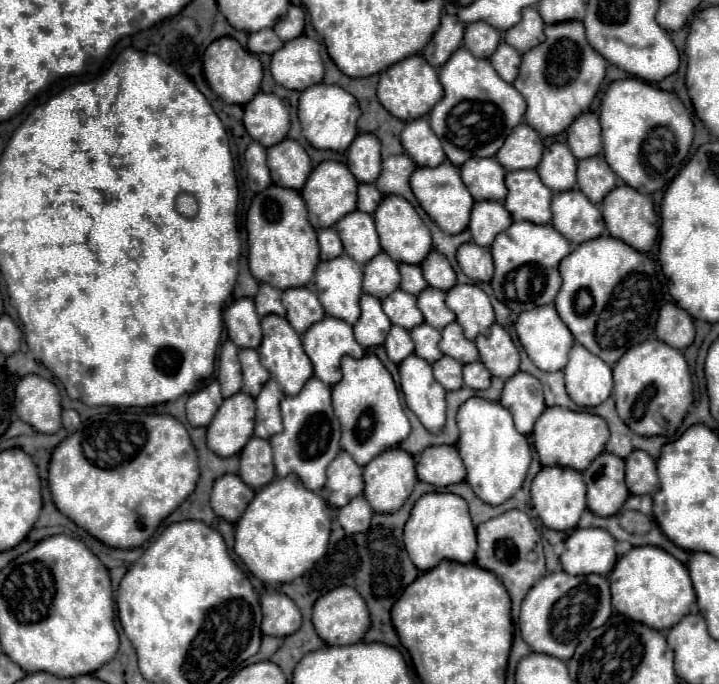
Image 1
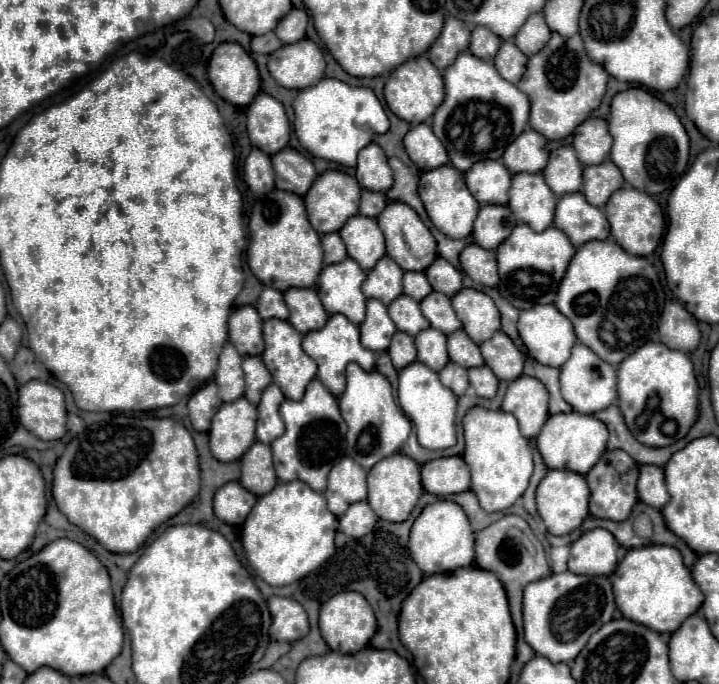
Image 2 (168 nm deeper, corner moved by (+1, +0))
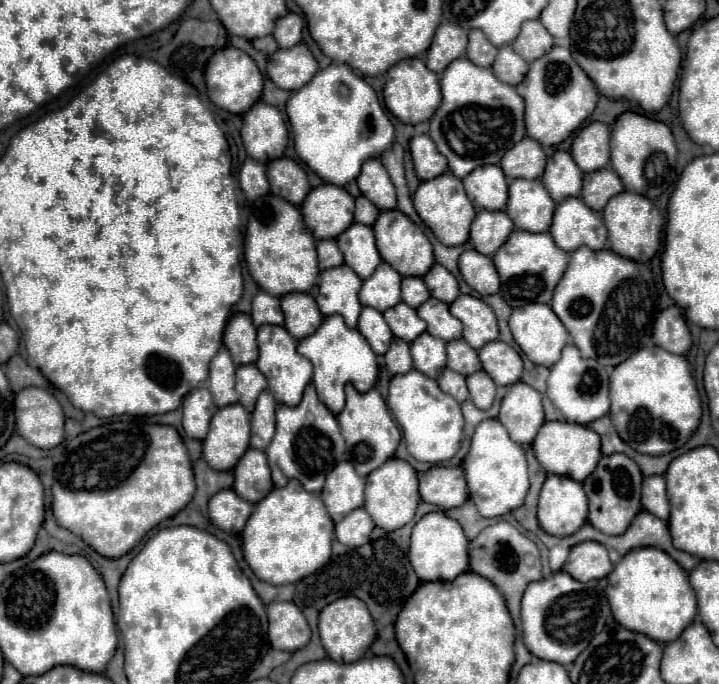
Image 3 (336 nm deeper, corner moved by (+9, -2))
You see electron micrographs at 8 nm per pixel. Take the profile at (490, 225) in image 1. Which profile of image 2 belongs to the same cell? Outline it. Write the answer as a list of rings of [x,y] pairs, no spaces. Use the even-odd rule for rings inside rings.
[[[486,204],[480,208],[476,216],[472,236],[478,246],[484,246],[486,250],[496,250],[496,246],[500,246],[504,238],[508,238],[514,226],[516,226],[516,218],[508,210],[508,206]]]

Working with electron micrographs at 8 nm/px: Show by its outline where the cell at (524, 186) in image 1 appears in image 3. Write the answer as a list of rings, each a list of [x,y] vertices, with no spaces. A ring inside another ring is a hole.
[[[518,178],[518,180],[510,182],[506,212],[508,212],[508,216],[510,216],[510,220],[514,222],[516,228],[524,228],[526,232],[548,232],[550,224],[552,224],[554,208],[556,208],[556,202],[550,198],[542,180],[538,180],[538,178],[536,180]]]

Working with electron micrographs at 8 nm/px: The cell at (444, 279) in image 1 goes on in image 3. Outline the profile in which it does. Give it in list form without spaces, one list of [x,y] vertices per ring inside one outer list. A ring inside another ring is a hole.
[[[434,264],[430,272],[424,276],[424,282],[430,290],[430,294],[446,304],[452,304],[460,296],[458,280],[440,264]]]

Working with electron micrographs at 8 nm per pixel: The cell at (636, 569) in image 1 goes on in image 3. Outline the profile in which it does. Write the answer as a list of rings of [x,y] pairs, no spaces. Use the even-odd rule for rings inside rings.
[[[636,548],[622,556],[608,574],[608,586],[606,596],[614,620],[656,642],[676,640],[696,616],[696,594],[688,584],[688,572],[658,548]]]

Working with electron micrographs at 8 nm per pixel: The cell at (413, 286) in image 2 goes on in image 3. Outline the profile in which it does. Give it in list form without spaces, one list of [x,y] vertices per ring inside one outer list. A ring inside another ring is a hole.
[[[402,278],[402,302],[406,302],[412,308],[418,308],[428,298],[430,292],[422,278]]]

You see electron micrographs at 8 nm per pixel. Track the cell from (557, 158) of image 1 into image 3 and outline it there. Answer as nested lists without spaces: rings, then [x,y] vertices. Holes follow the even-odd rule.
[[[558,150],[546,166],[546,172],[542,174],[542,184],[548,188],[552,200],[562,202],[572,196],[580,196],[584,172],[580,172],[578,164],[572,160],[570,152]]]

